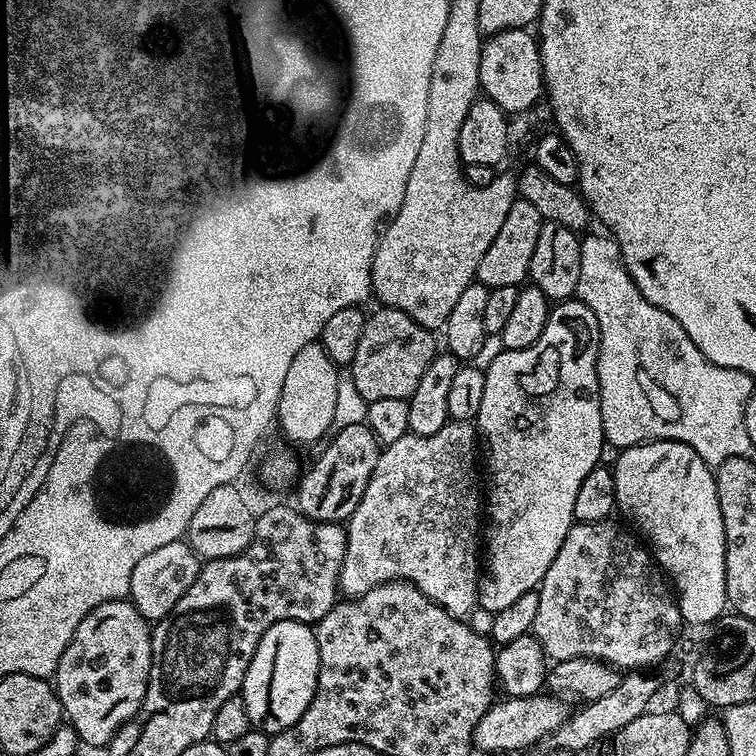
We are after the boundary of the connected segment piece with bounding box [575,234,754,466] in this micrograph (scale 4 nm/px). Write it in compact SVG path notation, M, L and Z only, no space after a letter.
M585 235L581 239L582 270L578 270L575 299L590 306L594 318L598 318L600 345L596 369L605 441L611 447L613 444L616 450L623 450L647 444L649 440L677 440L689 444L709 466L719 466L739 456L751 457L754 446L750 434L746 434L744 404L754 391L753 377L706 359L702 350L690 342L686 330L682 330L666 310L658 310L658 306L640 296L638 286L634 286L630 274L624 269L620 247L611 235L603 235Z

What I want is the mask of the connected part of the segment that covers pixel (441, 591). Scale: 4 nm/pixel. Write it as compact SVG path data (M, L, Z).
M449 422L438 430L438 434L429 436L407 435L398 438L398 442L387 445L378 458L378 466L374 466L374 474L370 474L370 482L366 482L366 492L362 494L362 502L354 510L352 517L346 521L346 554L342 558L339 591L345 597L355 598L366 594L366 590L374 590L374 586L385 584L391 580L407 580L426 598L430 598L438 606L442 606L451 614L461 618L477 607L476 595L480 589L482 575L482 488L476 485L476 468L478 472L478 433L471 423Z

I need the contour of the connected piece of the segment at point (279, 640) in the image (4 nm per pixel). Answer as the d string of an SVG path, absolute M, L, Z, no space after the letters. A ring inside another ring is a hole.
M297 620L274 622L262 634L244 675L242 695L252 728L275 734L294 726L310 706L318 686L318 642L315 631Z

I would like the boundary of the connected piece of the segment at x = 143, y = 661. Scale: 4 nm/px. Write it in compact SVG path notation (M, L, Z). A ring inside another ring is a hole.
M131 599L102 602L74 630L74 638L66 646L56 667L54 687L64 707L70 727L80 737L81 745L103 749L112 741L123 724L138 714L146 698L146 686L152 669L152 628L149 621L133 606Z

